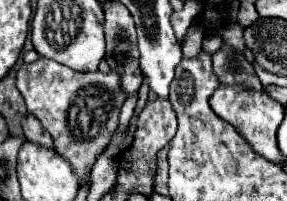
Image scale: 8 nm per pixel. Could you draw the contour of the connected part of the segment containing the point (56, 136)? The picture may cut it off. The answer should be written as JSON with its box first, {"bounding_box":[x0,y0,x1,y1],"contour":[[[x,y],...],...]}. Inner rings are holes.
{"bounding_box":[17,58,127,180],"contour":[[[39,58],[17,70],[17,90],[23,94],[29,114],[37,116],[51,134],[55,150],[73,164],[83,180],[119,126],[119,112],[127,96],[117,72],[75,72],[55,60]]]}

